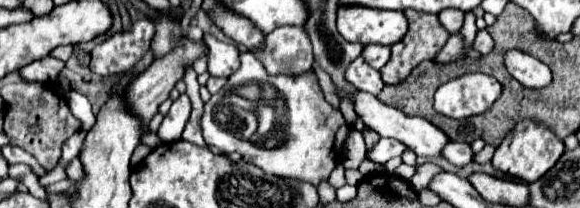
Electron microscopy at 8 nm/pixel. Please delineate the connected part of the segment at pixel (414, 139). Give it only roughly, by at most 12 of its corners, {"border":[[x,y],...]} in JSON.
{"border":[[369,92],[353,94],[363,124],[417,156],[441,156],[449,138]]}

